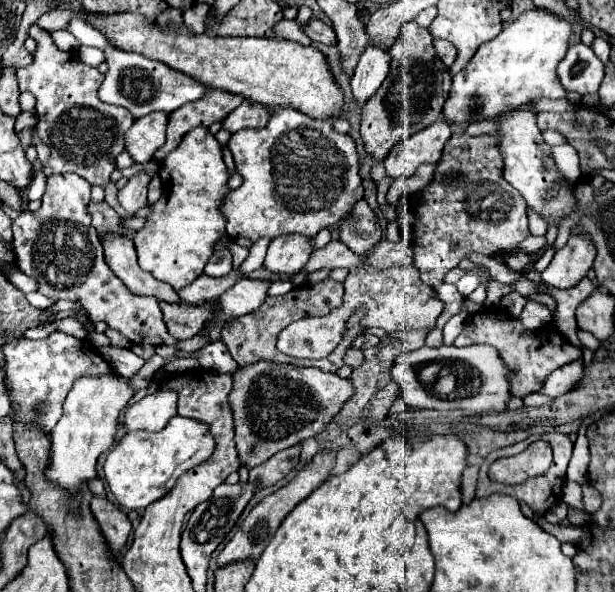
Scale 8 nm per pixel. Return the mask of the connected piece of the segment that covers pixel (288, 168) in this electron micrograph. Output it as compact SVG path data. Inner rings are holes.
M278 109L278 115L274 115L262 131L242 129L234 133L228 141L228 149L232 151L238 173L244 177L244 183L226 195L226 203L222 205L222 213L228 219L226 233L232 239L246 237L256 241L260 237L274 239L286 233L314 237L320 229L338 223L352 205L364 197L354 141L348 135L336 133L328 121L312 119L296 109Z

